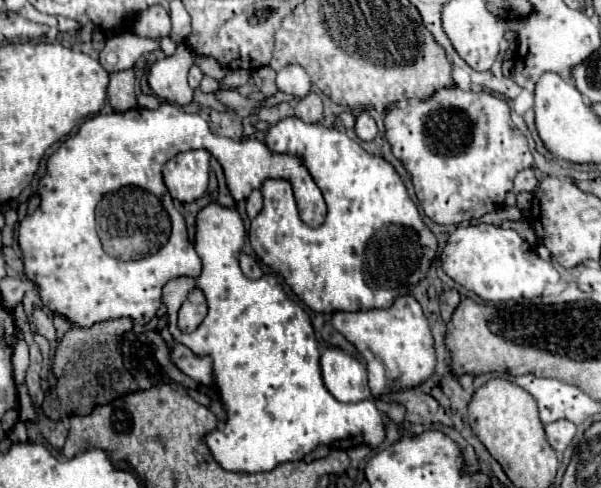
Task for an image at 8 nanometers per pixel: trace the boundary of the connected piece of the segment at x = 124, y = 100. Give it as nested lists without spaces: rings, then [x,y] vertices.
[[[123,70],[111,74],[109,82],[109,104],[115,112],[125,112],[131,108],[137,108],[135,98],[135,70]]]

